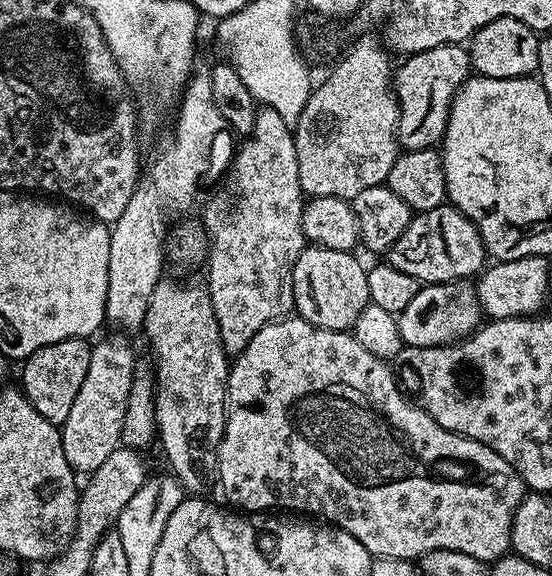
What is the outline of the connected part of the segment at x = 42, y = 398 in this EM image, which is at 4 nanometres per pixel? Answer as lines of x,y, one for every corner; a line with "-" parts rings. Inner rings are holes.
77,336
64,338
64,342
52,342
52,346
44,346
26,357
21,365
20,387
40,418
59,426
68,418
72,405
76,402
76,394
80,394
84,374
88,374
91,347
89,339

